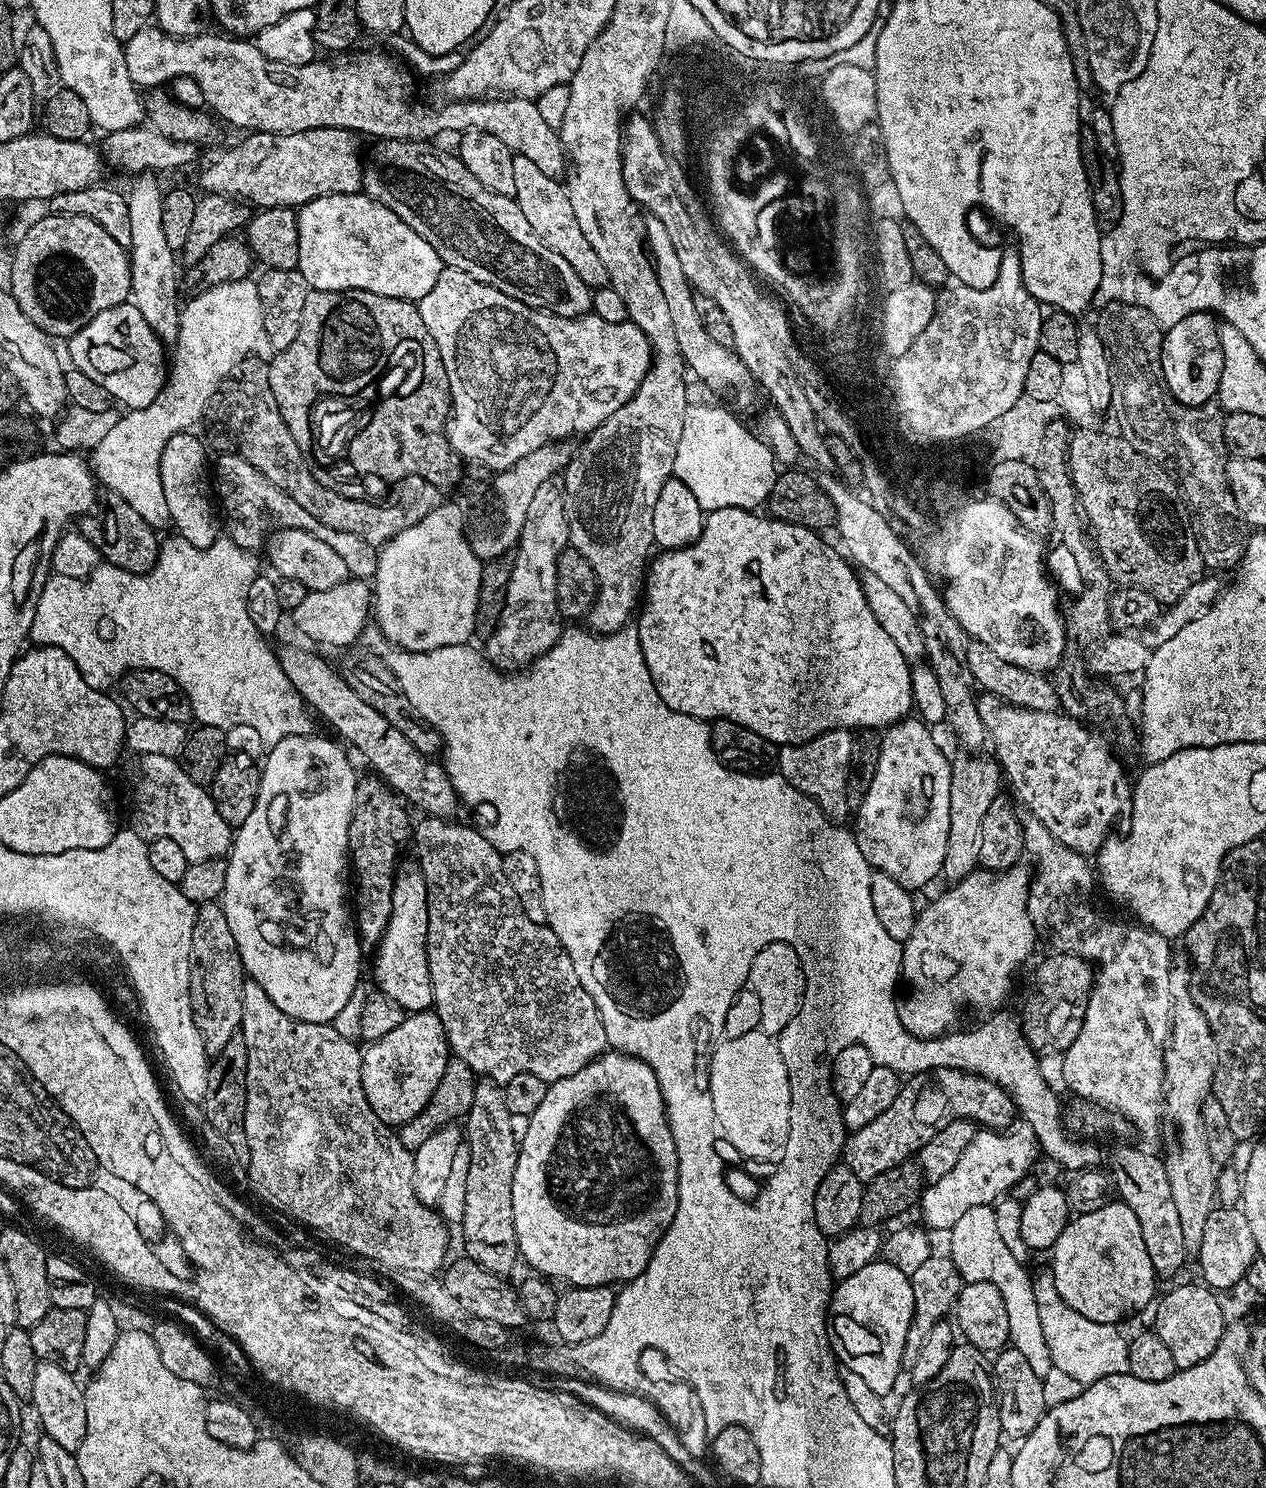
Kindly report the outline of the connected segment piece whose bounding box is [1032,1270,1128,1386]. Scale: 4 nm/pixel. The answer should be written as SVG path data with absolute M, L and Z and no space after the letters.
M1051 1271L1035 1273L1034 1302L1038 1304L1038 1319L1042 1322L1042 1335L1046 1338L1046 1346L1052 1359L1052 1367L1058 1373L1077 1380L1077 1385L1087 1386L1106 1378L1110 1374L1122 1374L1128 1370L1128 1340L1115 1324L1090 1322L1090 1318L1082 1318L1078 1310L1070 1310L1066 1302L1062 1302L1062 1294L1058 1294L1058 1286L1054 1286Z

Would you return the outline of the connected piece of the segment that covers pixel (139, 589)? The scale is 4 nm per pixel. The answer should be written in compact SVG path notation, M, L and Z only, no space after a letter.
M172 534L169 536L168 541L165 539L161 543L160 556L151 572L127 572L121 568L115 568L113 564L104 562L101 563L99 568L93 570L91 577L87 580L66 578L55 574L49 575L42 594L38 598L38 606L34 610L31 639L36 639L33 641L37 645L49 644L68 654L74 662L74 666L78 666L82 678L86 678L86 682L91 688L108 690L111 689L110 686L115 680L117 683L124 673L131 669L153 668L154 670L162 670L162 674L170 674L170 678L174 678L182 686L192 684L192 692L190 688L192 715L200 724L209 724L225 730L230 726L242 726L243 724L254 726L254 730L258 730L258 738L262 738L262 742L266 746L282 742L282 738L313 735L313 713L301 696L296 693L294 686L290 686L290 678L286 678L286 674L280 671L279 655L274 651L274 648L272 652L271 646L267 644L269 641L266 636L258 630L258 627L254 626L254 622L250 620L250 614L247 613L247 594L250 584L254 582L258 575L256 560L252 557L255 555L251 551L240 548L227 538L217 538L210 547L199 548L198 546L190 546L190 542L186 542L178 535Z

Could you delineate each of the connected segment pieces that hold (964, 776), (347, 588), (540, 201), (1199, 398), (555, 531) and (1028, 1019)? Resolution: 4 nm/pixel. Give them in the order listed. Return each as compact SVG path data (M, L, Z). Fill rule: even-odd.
M964 754L968 756L960 756L957 760L951 761L952 773L950 774L950 834L946 838L946 858L944 859L944 871L942 873L943 879L948 879L948 882L955 882L961 880L970 872L977 871L980 859L978 858L978 842L982 838L982 818L986 814L986 810L990 810L990 802L994 802L996 796L1001 795L1002 792L1002 773L1000 770L999 763L995 759L989 758L987 760L984 756L976 756L980 754Z
M349 578L349 579L347 579L347 580L344 580L344 581L343 581L343 582L342 582L342 583L340 583L340 584L339 584L339 585L338 585L338 586L334 586L334 587L333 587L333 588L331 588L331 589L330 589L330 590L322 590L322 591L321 591L321 592L308 592L308 593L307 593L307 594L306 594L306 598L305 598L305 599L304 599L304 601L303 601L303 602L302 602L302 603L301 603L301 604L300 604L300 605L299 605L299 606L297 606L297 607L296 607L296 609L295 609L295 610L293 610L293 611L292 611L292 613L290 613L290 620L293 620L293 622L294 622L294 623L296 623L296 628L297 628L297 630L298 630L298 631L300 631L300 632L301 632L301 634L302 634L302 635L304 635L304 636L305 636L305 638L306 638L306 639L308 639L308 640L313 640L313 642L312 642L312 641L308 641L308 642L311 642L311 643L312 643L312 644L313 644L313 645L316 645L316 644L329 644L329 646L330 646L330 647L332 647L332 648L344 648L344 647L345 647L345 648L344 648L344 649L347 649L347 648L348 648L348 647L349 647L349 646L352 646L352 645L348 645L348 646L347 646L347 644L352 644L352 643L354 643L354 642L355 642L355 640L357 640L357 641L359 641L359 640L360 640L360 639L361 639L361 637L363 637L363 634L364 634L364 630L365 630L365 627L366 627L366 625L367 625L367 624L368 624L368 623L369 623L369 620L370 620L370 609L371 609L371 608L372 608L372 607L373 607L373 604L374 604L374 592L373 592L373 589L372 589L372 588L371 588L371 587L369 587L369 585L368 585L368 584L367 584L367 583L365 583L365 581L363 581L363 580L358 580L358 579L355 579L355 578Z
M513 155L512 161L516 191L514 199L522 214L526 214L526 222L530 222L534 234L538 234L538 238L542 238L542 242L550 246L554 254L562 254L562 258L570 262L574 274L578 274L578 278L582 278L589 288L595 290L605 287L608 284L608 271L602 258L594 254L594 246L586 242L586 234L582 234L582 229L578 227L578 218L574 218L574 206L570 206L565 185L559 179L542 174L542 170L538 170L530 158Z
M1195 312L1182 318L1182 322L1174 322L1164 332L1160 361L1170 394L1191 408L1205 407L1219 393L1222 378L1222 342L1217 317L1210 312Z
M549 482L534 490L534 499L526 510L526 522L522 522L520 539L510 560L512 573L506 586L502 615L484 646L486 658L501 671L517 671L532 663L542 653L550 651L564 631L556 597L556 563L560 552L569 547L565 514L563 483Z
M1069 952L1051 954L1036 968L1032 976L1032 993L1024 1000L1022 1031L1037 1054L1063 1053L1078 1038L1086 1018L1086 1006L1092 993L1094 968L1087 960Z

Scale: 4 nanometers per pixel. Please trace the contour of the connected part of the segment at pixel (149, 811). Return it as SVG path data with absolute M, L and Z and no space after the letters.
M162 754L133 755L124 776L132 783L132 813L127 827L143 840L171 838L178 842L189 864L227 857L234 839L233 825L218 814L212 793L186 774L179 759Z

